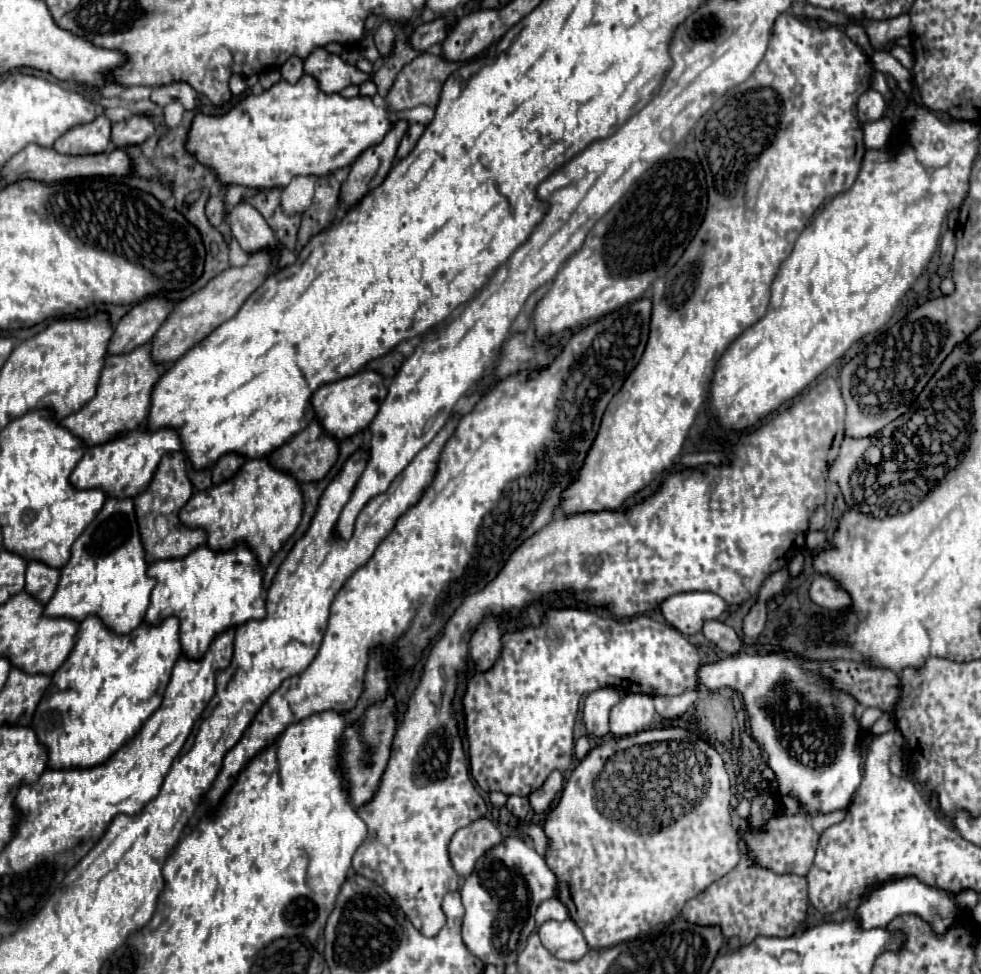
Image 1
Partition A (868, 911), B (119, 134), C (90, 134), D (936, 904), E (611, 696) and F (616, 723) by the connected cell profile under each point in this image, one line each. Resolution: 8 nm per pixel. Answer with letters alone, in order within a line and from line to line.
A D
B
C
E
F

